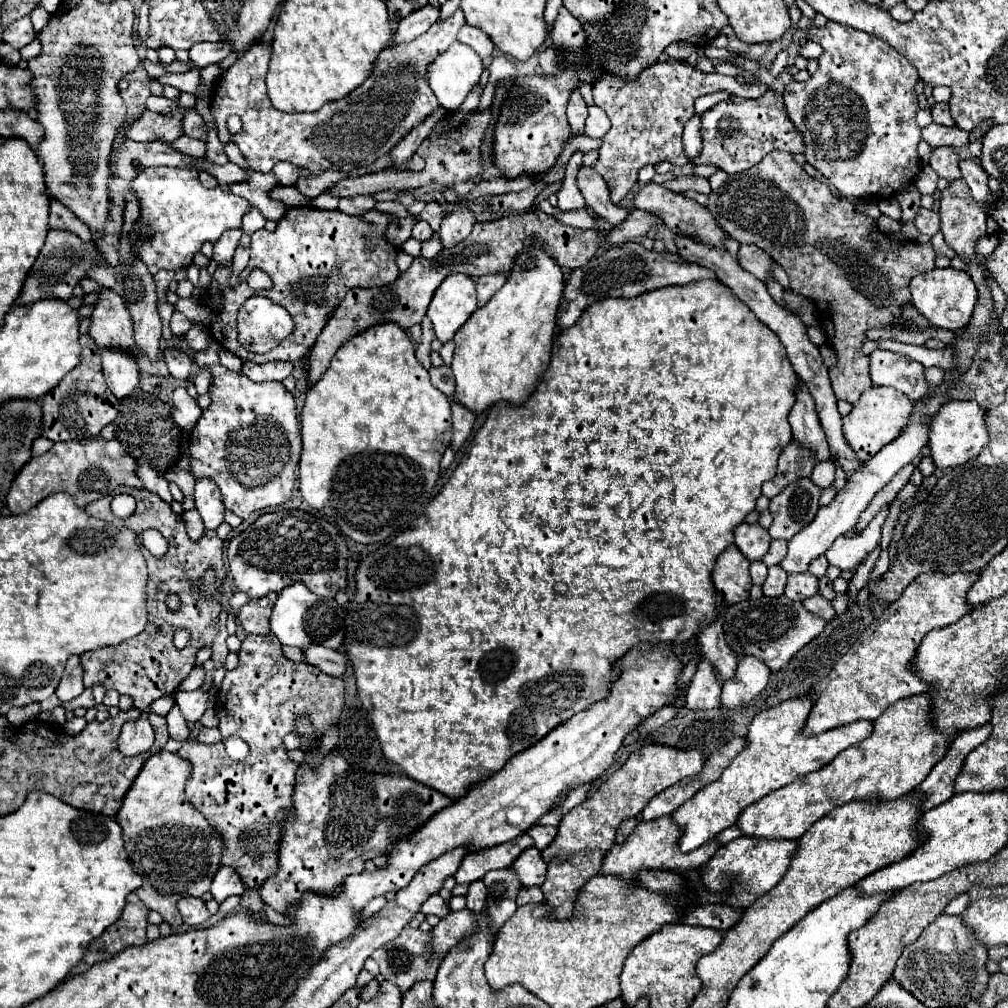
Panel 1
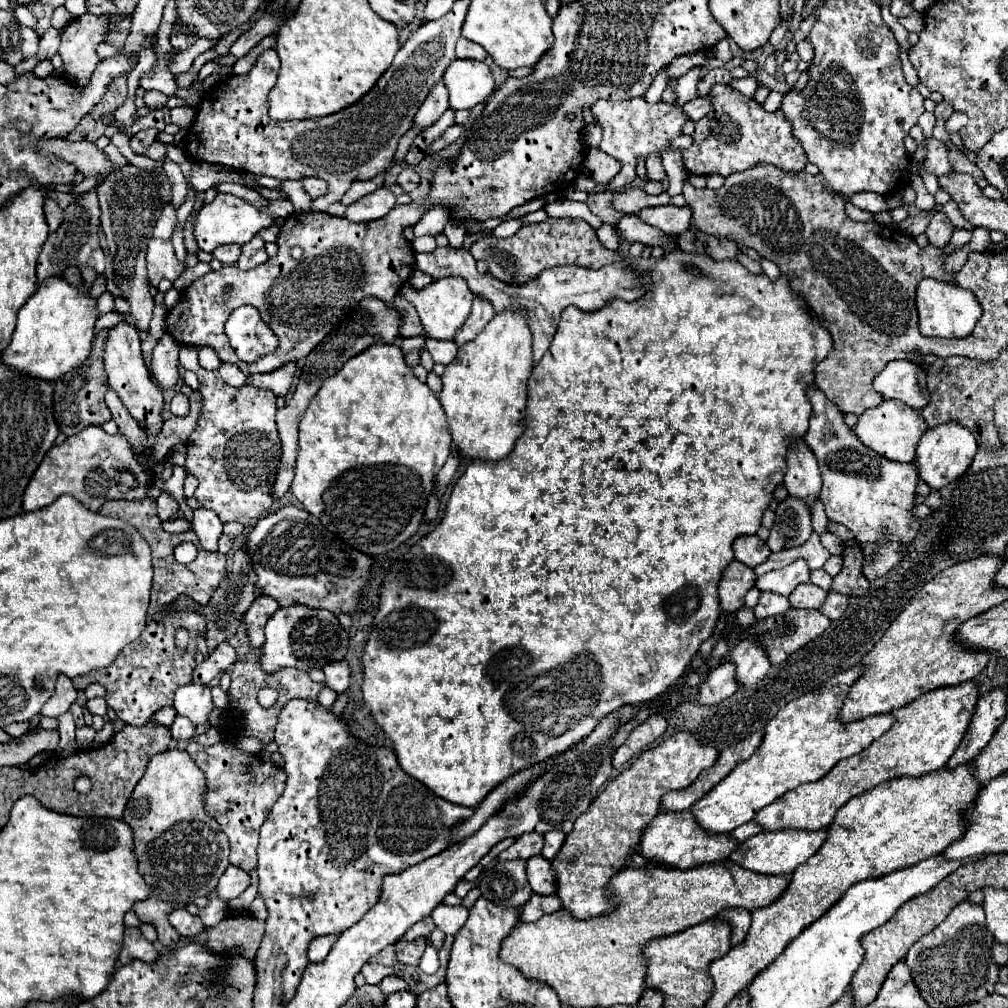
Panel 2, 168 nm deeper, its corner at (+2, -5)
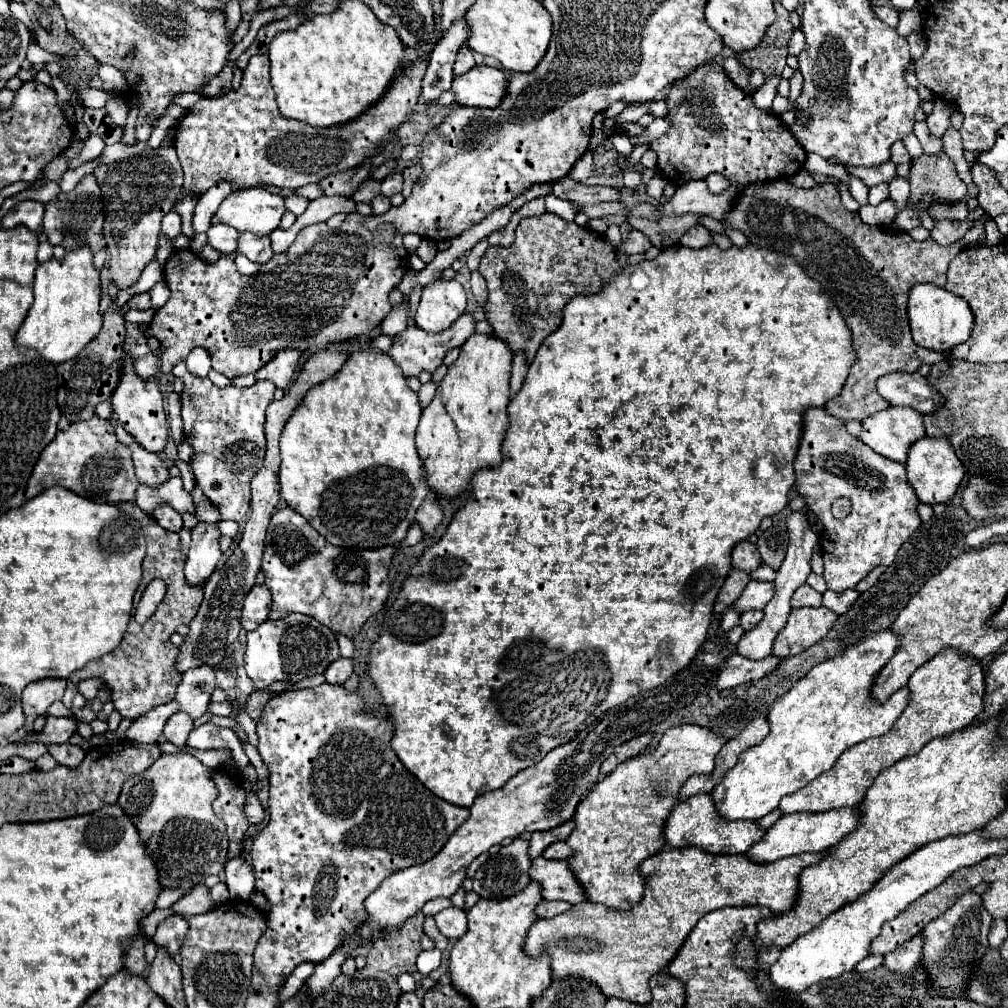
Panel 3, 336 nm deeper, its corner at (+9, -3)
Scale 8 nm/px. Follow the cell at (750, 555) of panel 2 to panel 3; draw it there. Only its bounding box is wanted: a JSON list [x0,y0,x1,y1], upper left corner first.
[732,540,762,570]

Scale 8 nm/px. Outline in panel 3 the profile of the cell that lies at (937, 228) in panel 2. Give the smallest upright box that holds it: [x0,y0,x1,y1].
[930,205,985,244]

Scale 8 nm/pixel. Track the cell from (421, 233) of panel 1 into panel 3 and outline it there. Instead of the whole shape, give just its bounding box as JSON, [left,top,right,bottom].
[416,238,438,262]

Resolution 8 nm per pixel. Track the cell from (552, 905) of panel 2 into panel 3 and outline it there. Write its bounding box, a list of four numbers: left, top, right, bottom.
[536,900,572,918]

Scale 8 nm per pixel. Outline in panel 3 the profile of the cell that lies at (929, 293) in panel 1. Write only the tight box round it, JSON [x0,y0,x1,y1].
[908,284,974,352]

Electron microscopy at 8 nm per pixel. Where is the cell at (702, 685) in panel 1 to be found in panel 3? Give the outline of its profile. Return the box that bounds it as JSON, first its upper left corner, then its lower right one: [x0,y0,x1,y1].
[716,654,780,690]

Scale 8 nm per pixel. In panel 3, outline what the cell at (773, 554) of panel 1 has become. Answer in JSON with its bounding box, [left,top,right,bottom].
[750,564,776,580]

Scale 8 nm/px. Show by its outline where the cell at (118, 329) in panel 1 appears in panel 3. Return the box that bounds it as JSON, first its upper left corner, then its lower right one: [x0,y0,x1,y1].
[110,350,168,452]

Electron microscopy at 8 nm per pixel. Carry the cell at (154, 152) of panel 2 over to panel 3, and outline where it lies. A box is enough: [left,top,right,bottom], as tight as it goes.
[102,142,146,162]

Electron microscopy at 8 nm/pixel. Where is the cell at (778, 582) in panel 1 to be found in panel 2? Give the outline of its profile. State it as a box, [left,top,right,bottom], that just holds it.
[753,594,789,620]

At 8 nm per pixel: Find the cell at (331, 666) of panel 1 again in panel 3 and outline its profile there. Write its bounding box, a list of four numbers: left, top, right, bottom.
[324,658,352,684]

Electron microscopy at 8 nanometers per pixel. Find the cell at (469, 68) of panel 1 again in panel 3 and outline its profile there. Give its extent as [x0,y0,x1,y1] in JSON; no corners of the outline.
[452,64,508,108]

